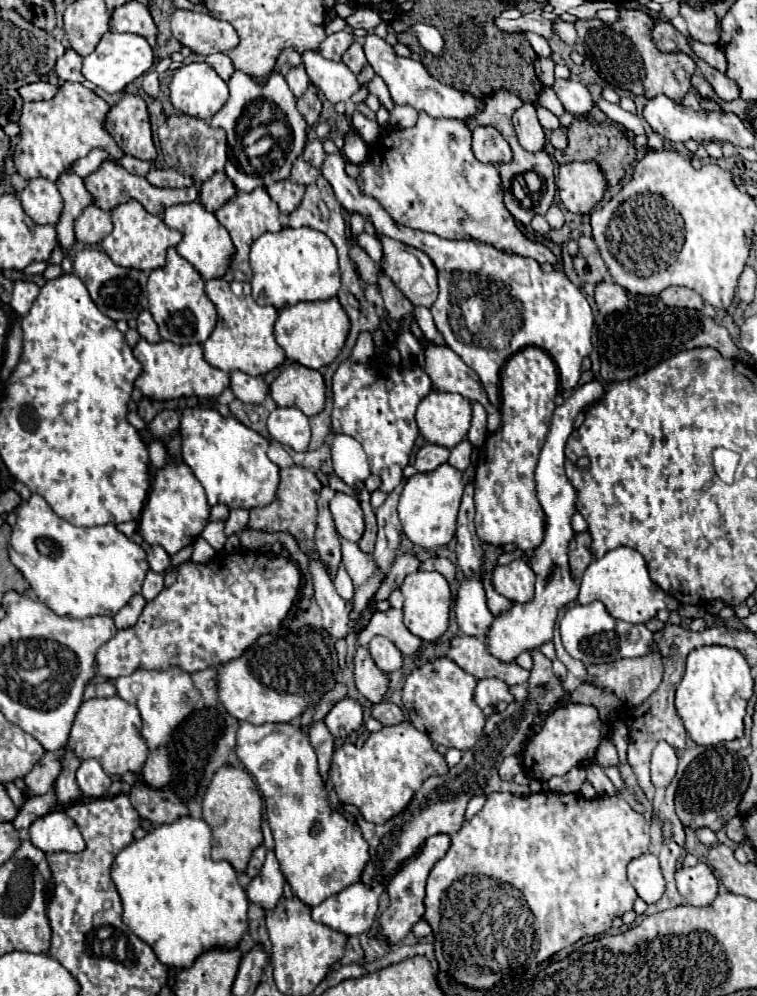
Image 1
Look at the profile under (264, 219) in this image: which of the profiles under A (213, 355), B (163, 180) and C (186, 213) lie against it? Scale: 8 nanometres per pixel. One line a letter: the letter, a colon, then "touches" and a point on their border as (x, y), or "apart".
A: touches (235, 280)
B: apart
C: touches (230, 239)

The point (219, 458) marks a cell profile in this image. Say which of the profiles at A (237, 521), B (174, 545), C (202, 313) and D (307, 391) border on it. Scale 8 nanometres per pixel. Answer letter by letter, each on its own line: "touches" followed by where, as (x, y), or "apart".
A: touches (239, 509)
B: touches (197, 480)
C: apart
D: apart

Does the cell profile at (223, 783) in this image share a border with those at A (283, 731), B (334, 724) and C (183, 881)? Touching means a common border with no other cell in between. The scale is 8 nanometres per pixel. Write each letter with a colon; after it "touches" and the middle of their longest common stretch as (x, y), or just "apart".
A: touches (257, 786)
B: apart
C: touches (211, 847)

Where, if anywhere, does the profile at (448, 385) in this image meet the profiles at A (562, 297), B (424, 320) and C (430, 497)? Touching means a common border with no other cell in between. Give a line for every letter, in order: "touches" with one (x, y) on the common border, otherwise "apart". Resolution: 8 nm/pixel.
A: touches (475, 374)
B: touches (434, 343)
C: apart

